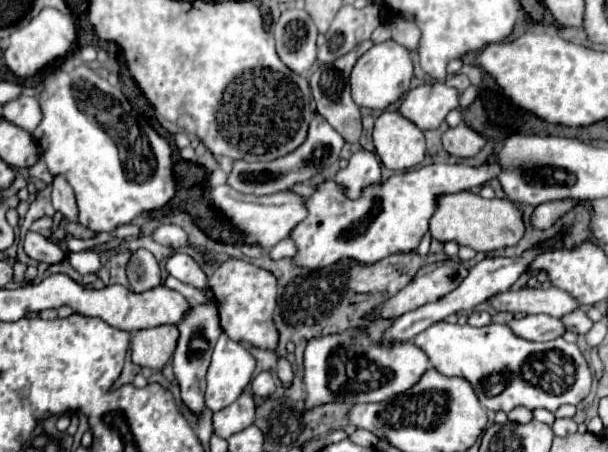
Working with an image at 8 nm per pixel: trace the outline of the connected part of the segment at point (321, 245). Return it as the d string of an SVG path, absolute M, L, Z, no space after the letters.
M484 162L478 166L468 164L430 164L416 170L390 176L384 184L376 184L364 190L358 200L348 200L336 182L324 182L312 196L306 198L308 218L292 230L292 238L298 244L296 264L306 268L322 268L338 262L340 258L356 258L364 264L374 264L394 252L416 250L432 212L436 212L436 200L446 194L472 190L494 180L500 174L500 162Z

